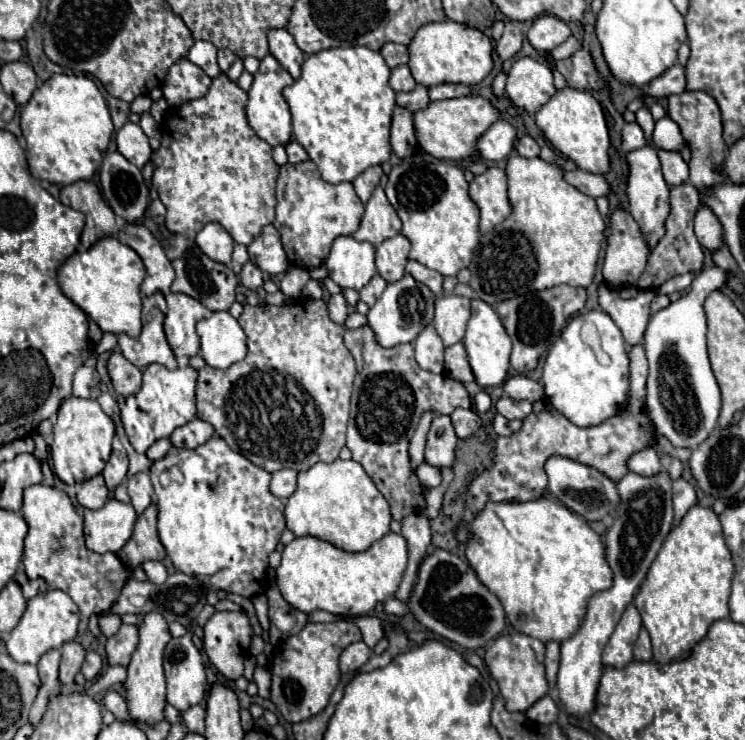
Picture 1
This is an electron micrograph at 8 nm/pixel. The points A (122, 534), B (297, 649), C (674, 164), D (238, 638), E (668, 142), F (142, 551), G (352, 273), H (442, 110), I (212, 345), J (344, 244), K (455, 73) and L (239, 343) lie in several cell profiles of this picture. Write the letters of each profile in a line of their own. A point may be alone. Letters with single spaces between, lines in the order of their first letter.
A
B
C
D
E
F
G J
H
I L
K

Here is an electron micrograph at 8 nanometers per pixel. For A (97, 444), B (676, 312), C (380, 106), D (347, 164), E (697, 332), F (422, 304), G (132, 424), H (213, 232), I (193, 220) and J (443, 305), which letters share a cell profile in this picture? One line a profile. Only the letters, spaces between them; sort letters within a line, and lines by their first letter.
A
B E
C D
F
G
H
I
J

